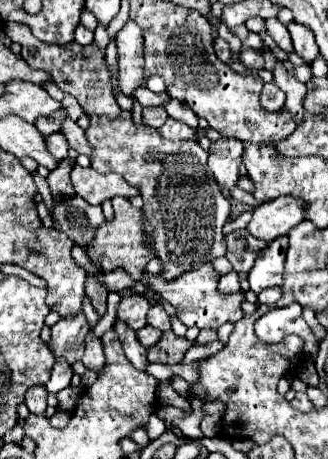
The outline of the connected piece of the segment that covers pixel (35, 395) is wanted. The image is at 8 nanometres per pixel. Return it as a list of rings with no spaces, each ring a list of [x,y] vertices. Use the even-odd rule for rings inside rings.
[[[33,386],[29,388],[29,392],[25,394],[25,404],[29,408],[31,414],[43,414],[47,408],[47,390],[45,386]]]

